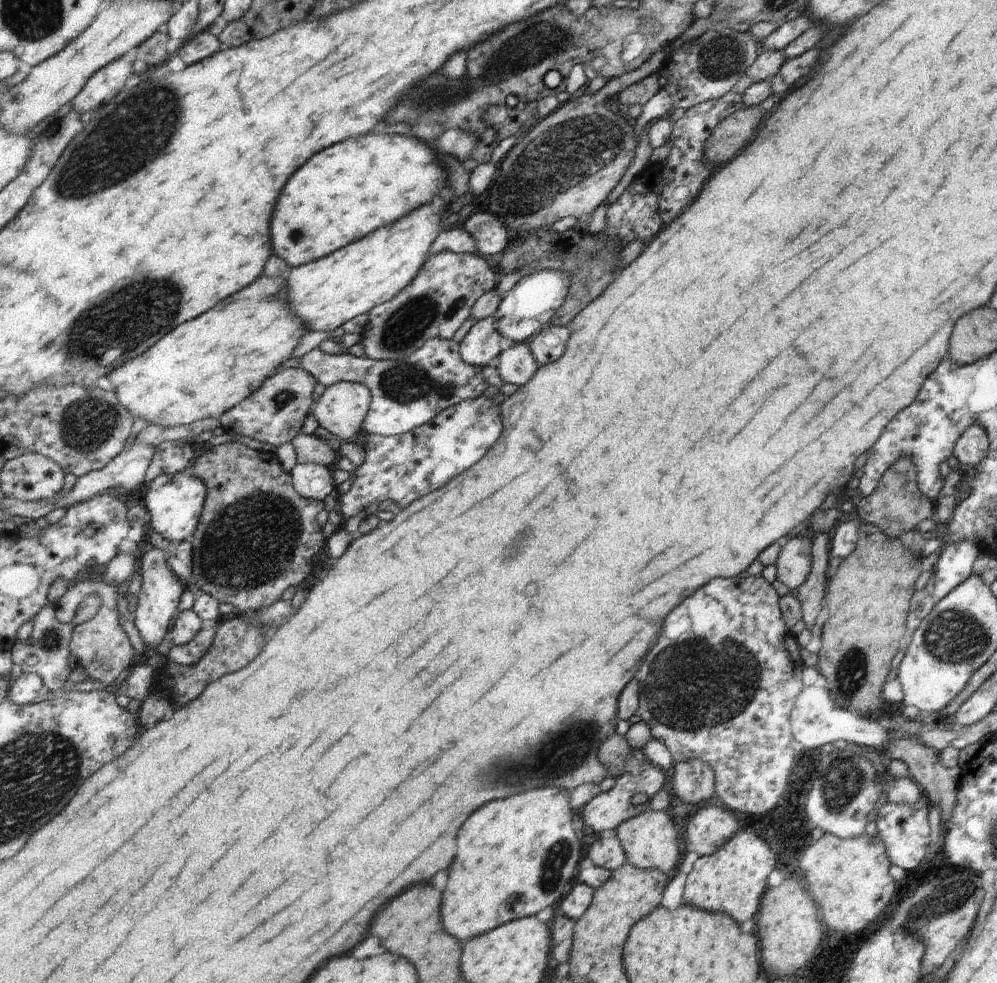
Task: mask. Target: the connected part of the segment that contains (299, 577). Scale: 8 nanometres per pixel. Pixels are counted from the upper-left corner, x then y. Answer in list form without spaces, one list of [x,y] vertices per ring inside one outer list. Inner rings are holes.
[[[229,441],[228,443],[217,445],[202,454],[197,462],[195,462],[195,465],[192,467],[189,466],[187,471],[201,477],[207,483],[208,488],[203,520],[201,520],[201,524],[205,524],[207,528],[197,528],[195,536],[191,538],[193,539],[192,547],[194,554],[193,584],[203,592],[214,596],[219,602],[232,604],[235,613],[249,616],[259,609],[274,605],[287,592],[287,588],[291,588],[295,584],[303,584],[309,578],[309,574],[313,572],[313,560],[315,560],[315,556],[321,552],[325,552],[326,549],[327,538],[322,531],[322,527],[317,525],[317,516],[325,510],[325,502],[301,496],[298,493],[298,489],[294,487],[294,476],[291,472],[285,472],[285,468],[281,466],[281,462],[279,462],[279,458],[277,458],[275,453],[254,450],[242,443]]]

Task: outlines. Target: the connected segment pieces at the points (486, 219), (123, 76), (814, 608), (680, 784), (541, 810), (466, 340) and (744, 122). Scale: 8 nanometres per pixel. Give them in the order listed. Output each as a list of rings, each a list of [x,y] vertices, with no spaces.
[[[489,210],[470,215],[464,229],[474,238],[477,252],[483,256],[505,252],[514,240],[510,228]]]
[[[121,58],[98,70],[71,101],[73,110],[86,118],[95,109],[113,101],[124,90],[131,75],[135,74],[134,64],[135,61]]]
[[[816,533],[811,538],[811,566],[803,584],[793,594],[802,610],[802,621],[810,629],[824,614],[824,588],[826,585],[826,568],[830,560],[827,549],[827,534]]]
[[[691,758],[674,764],[672,778],[676,796],[687,804],[697,804],[713,796],[713,769],[703,761]]]
[[[563,788],[523,792],[513,798],[491,802],[487,808],[475,812],[475,816],[463,824],[463,832],[459,832],[459,856],[451,866],[449,888],[443,894],[447,896],[447,900],[443,900],[443,924],[447,932],[464,943],[508,922],[539,914],[547,906],[553,907],[557,900],[561,901],[569,892],[567,886],[575,884],[577,860],[581,862],[583,852],[583,844],[571,822],[570,791]]]
[[[494,316],[477,321],[461,341],[462,356],[469,364],[491,366],[505,350],[507,338],[495,324]]]
[[[745,106],[726,116],[704,144],[704,157],[710,166],[725,164],[727,160],[731,160],[733,154],[749,142],[761,116],[761,109]]]

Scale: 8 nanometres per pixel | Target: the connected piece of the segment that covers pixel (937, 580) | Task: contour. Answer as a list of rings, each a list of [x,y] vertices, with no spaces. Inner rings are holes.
[[[968,540],[946,542],[933,566],[934,601],[943,598],[956,584],[961,584],[971,573],[971,565],[981,555],[980,548]]]

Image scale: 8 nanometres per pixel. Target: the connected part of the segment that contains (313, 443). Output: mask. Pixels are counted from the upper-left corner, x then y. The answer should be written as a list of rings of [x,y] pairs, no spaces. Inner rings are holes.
[[[297,434],[291,445],[296,464],[316,463],[334,468],[340,458],[337,449],[331,448],[326,440],[313,434]]]

